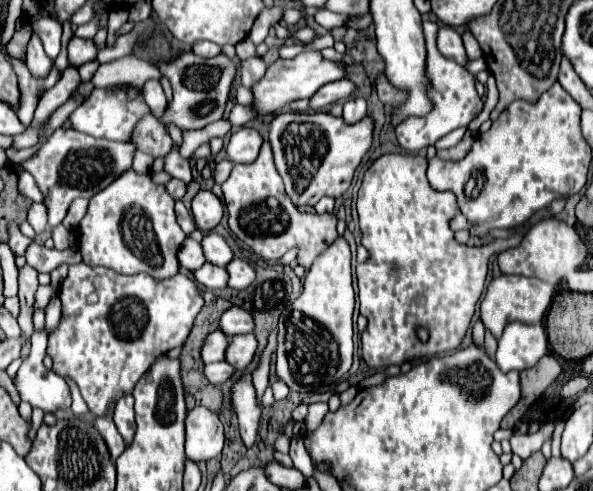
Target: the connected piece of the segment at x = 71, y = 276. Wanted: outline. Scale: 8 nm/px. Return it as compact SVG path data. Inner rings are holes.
M88 264L70 266L68 276L60 286L58 298L62 300L62 318L48 336L48 356L54 362L52 370L62 378L76 382L94 416L104 416L110 402L118 400L124 394L130 394L138 378L150 368L152 360L160 356L160 352L182 346L204 306L198 284L186 274L176 274L168 280L156 282L148 274L122 276L112 272L110 268L92 267Z

